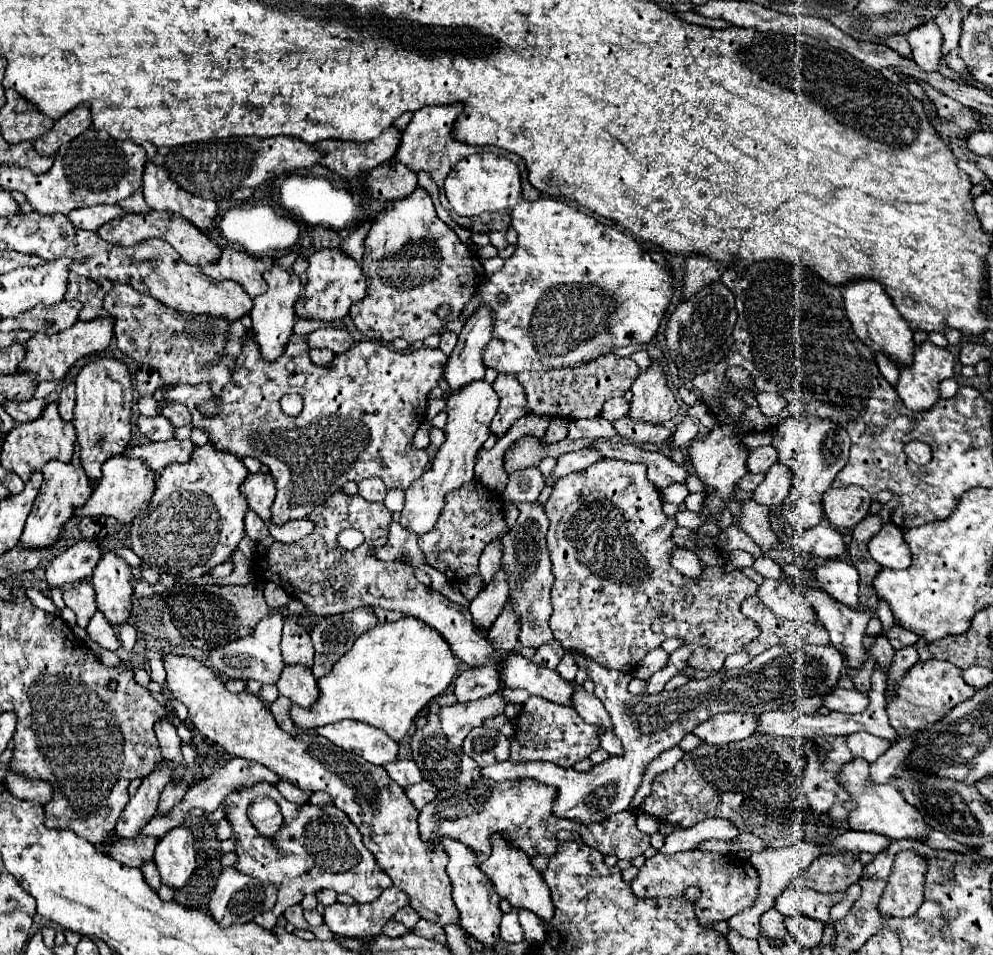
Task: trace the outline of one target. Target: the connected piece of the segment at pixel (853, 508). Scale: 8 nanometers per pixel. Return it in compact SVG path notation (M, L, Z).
M857 485L827 489L823 497L825 517L835 527L855 527L861 519L867 517L869 507L871 507L871 495Z

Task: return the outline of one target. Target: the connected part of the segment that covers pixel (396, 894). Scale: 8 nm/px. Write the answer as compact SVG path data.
M389 887L381 893L381 897L377 897L371 903L353 903L353 905L343 905L343 903L333 903L329 907L325 907L323 916L316 909L304 910L303 914L306 921L312 927L317 927L324 923L335 933L335 935L347 935L347 937L375 937L381 933L381 929L385 927L387 921L391 921L391 917L401 909L409 905L409 895L405 895L401 889L397 887Z

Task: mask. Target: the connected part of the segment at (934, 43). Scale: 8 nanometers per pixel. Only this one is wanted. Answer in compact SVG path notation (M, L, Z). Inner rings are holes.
M925 23L913 31L907 33L907 41L913 51L913 61L925 69L925 71L939 71L939 59L941 59L941 31L937 25Z

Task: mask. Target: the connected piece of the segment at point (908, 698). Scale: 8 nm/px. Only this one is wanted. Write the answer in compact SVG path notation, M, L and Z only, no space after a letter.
M919 661L909 667L903 679L893 687L895 693L887 699L887 715L889 723L895 727L899 737L907 737L915 729L925 729L929 723L935 723L945 717L945 713L949 713L955 705L975 695L975 689L963 681L961 669L957 669L949 661Z

